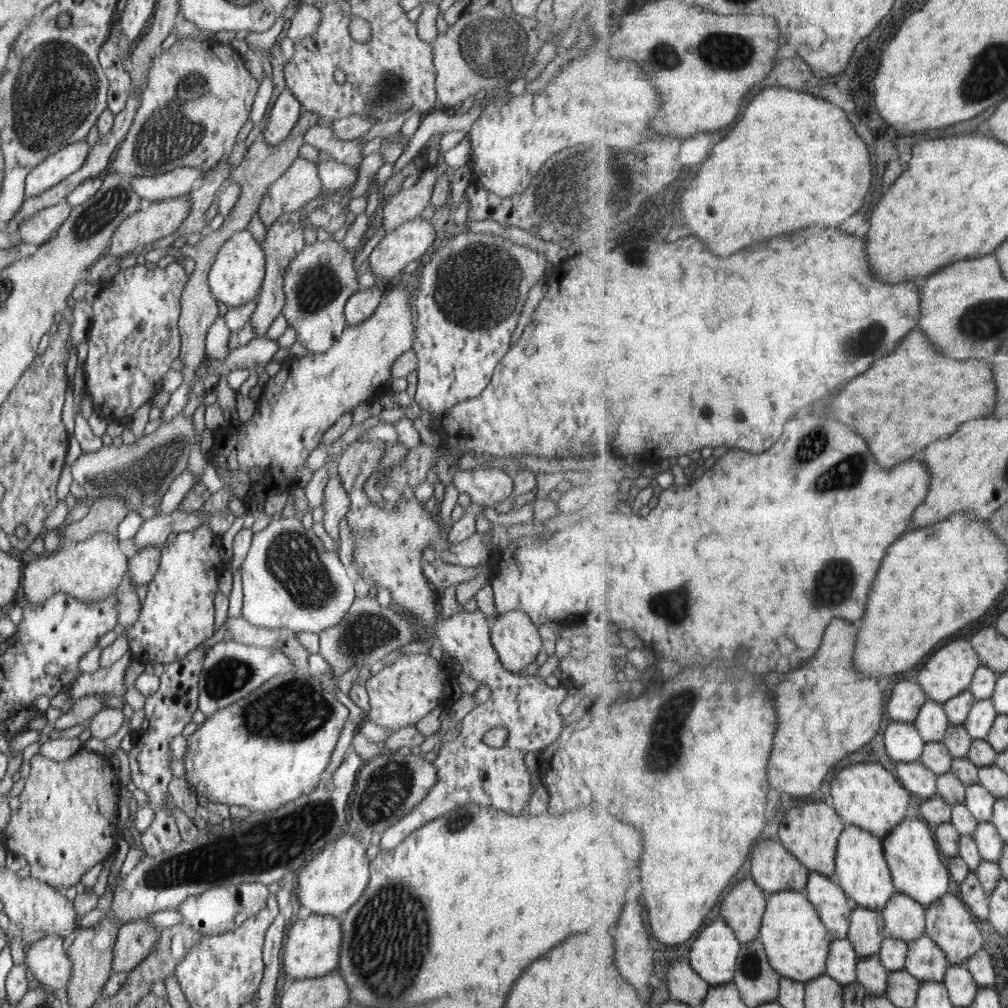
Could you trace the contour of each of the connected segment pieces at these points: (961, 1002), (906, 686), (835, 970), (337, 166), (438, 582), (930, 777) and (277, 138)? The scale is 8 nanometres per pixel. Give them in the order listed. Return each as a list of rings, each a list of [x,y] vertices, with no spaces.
[[[952,965],[945,980],[956,1006],[972,1007],[984,986],[965,965]]]
[[[900,681],[888,700],[887,711],[898,721],[915,723],[930,700],[931,695],[920,681]]]
[[[850,937],[836,939],[832,945],[827,973],[846,985],[858,982],[859,964],[862,960],[859,950],[856,950],[856,945]]]
[[[332,158],[318,163],[317,169],[324,193],[337,191],[342,187],[353,188],[358,179],[358,168],[351,168]]]
[[[436,558],[433,563],[428,563],[421,559],[421,567],[426,578],[428,578],[428,582],[432,582],[438,592],[448,588],[448,586],[452,586],[452,584],[466,583],[478,576],[478,569],[476,567],[449,564],[440,558]]]
[[[923,760],[900,762],[900,766],[897,769],[902,784],[924,801],[940,793],[940,775],[932,770]]]
[[[284,89],[278,99],[274,102],[274,107],[270,110],[270,117],[266,120],[268,123],[262,125],[265,128],[263,130],[265,142],[269,145],[277,145],[279,142],[282,142],[291,133],[291,130],[298,122],[302,111],[303,106],[293,95],[293,92],[290,89]]]

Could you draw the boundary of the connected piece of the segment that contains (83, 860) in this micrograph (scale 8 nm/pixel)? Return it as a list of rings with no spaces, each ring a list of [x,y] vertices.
[[[84,749],[70,757],[70,759],[64,761],[49,760],[46,757],[42,757],[39,752],[29,761],[29,766],[30,772],[28,780],[26,780],[23,792],[19,796],[20,807],[18,810],[14,810],[14,812],[11,811],[10,821],[6,829],[3,831],[2,844],[8,851],[26,859],[31,866],[30,876],[33,879],[41,880],[44,883],[48,883],[51,887],[63,891],[64,889],[70,888],[70,886],[74,886],[93,866],[96,866],[99,862],[103,862],[116,851],[116,846],[119,841],[119,836],[116,832],[118,825],[117,809],[119,792],[121,791],[122,785],[120,784],[119,779],[114,775],[114,772],[112,772],[113,765],[110,758],[104,755],[99,755],[98,753],[93,753],[92,751],[88,752]]]

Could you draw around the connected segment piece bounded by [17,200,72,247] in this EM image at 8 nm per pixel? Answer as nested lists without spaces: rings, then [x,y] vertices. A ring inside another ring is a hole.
[[[62,200],[54,206],[43,208],[27,220],[18,224],[17,235],[24,244],[40,247],[50,239],[54,230],[58,231],[60,225],[68,218],[72,207]]]

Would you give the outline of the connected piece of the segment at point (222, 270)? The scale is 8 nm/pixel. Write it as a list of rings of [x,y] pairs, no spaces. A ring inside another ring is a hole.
[[[245,229],[234,232],[234,235],[218,250],[216,261],[208,272],[210,292],[216,300],[221,301],[228,308],[240,307],[258,297],[262,283],[264,283],[265,271],[264,252],[251,231]]]

